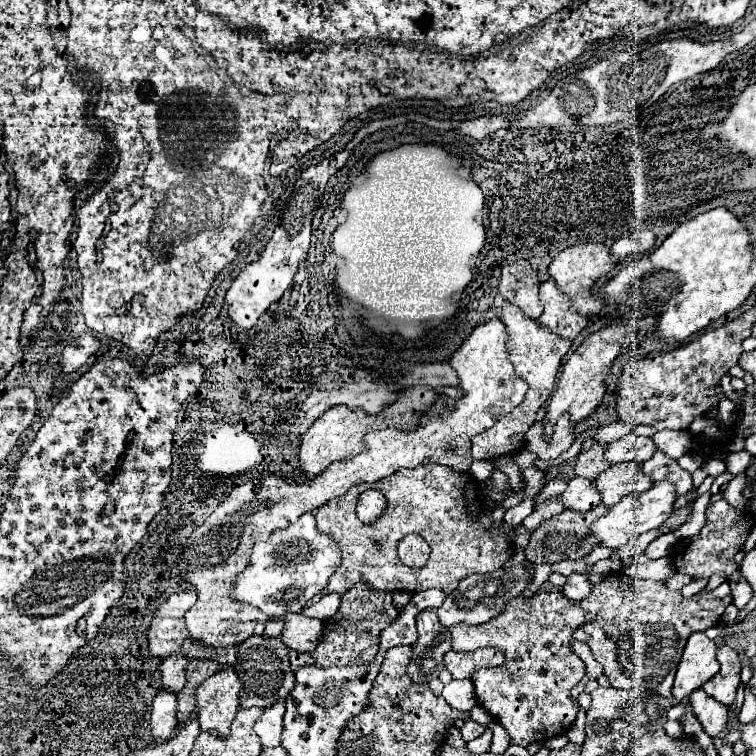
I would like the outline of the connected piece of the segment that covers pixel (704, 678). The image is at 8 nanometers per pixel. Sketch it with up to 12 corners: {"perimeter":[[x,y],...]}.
{"perimeter":[[706,634],[688,638],[672,694],[688,698],[720,670]]}

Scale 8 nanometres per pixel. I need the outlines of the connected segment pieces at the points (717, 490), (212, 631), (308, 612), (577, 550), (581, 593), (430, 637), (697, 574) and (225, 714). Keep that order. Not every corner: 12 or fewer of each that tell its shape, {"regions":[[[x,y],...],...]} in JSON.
{"regions":[[[728,470],[712,484],[712,494],[724,494],[728,482],[734,478]],[[196,590],[184,620],[200,646],[236,646],[268,618],[230,590]],[[324,594],[302,610],[304,616],[328,620],[340,606],[340,594]],[[564,510],[524,550],[534,564],[578,560],[598,544],[590,524],[608,512]],[[586,574],[568,576],[562,592],[580,602],[592,592]],[[436,608],[416,616],[418,642],[408,674],[430,682],[444,670],[450,628]],[[714,502],[704,528],[674,546],[696,580],[738,568],[754,514]],[[220,670],[196,690],[200,728],[226,738],[240,680]]]}

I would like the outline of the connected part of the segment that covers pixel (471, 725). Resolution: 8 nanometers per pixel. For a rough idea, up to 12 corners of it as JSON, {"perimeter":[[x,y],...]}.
{"perimeter":[[474,720],[460,728],[466,742],[484,734],[484,726]]}

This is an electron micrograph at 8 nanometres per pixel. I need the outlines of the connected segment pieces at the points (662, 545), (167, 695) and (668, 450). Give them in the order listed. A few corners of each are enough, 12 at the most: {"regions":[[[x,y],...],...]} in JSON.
{"regions":[[[674,534],[660,536],[646,548],[648,558],[664,558],[676,544]],[[160,690],[152,702],[154,732],[178,726],[176,694]],[[690,430],[652,436],[658,450],[676,460],[694,450]]]}

